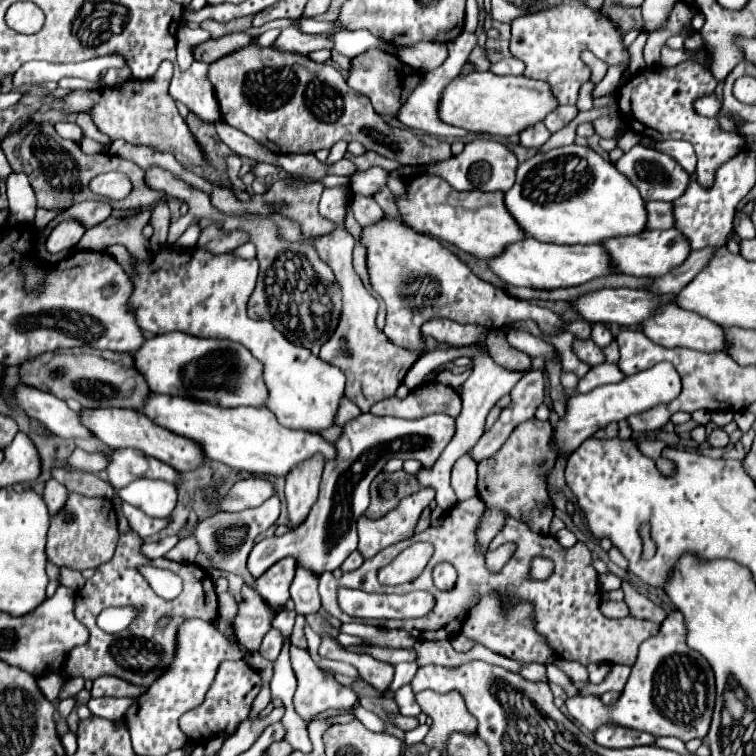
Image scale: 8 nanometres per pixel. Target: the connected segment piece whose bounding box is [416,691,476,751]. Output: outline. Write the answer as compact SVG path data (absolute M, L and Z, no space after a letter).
M422 691L416 695L416 703L434 721L430 733L424 737L428 749L442 751L446 737L454 731L476 731L476 719L466 709L466 703L458 691L448 691L444 695L436 691Z

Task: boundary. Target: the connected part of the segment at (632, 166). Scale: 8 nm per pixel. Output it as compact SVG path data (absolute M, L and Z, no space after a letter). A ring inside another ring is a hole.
M636 145L628 153L624 153L614 165L620 173L624 173L638 187L644 201L676 201L688 189L688 181L690 181L688 173L676 163L676 159L652 147Z

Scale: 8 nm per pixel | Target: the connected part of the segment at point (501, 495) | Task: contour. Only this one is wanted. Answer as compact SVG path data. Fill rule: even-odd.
M528 419L512 431L506 439L504 447L492 455L492 459L484 459L478 463L478 497L484 501L486 509L480 517L480 527L476 529L476 551L482 555L488 551L490 541L504 527L506 517L514 517L524 521L532 531L540 535L550 535L550 521L554 517L554 505L548 497L548 473L552 471L558 451L552 447L554 427L550 421Z

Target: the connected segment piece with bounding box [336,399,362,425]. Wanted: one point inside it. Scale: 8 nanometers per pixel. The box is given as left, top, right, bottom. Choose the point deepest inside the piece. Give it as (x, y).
(348, 410)

